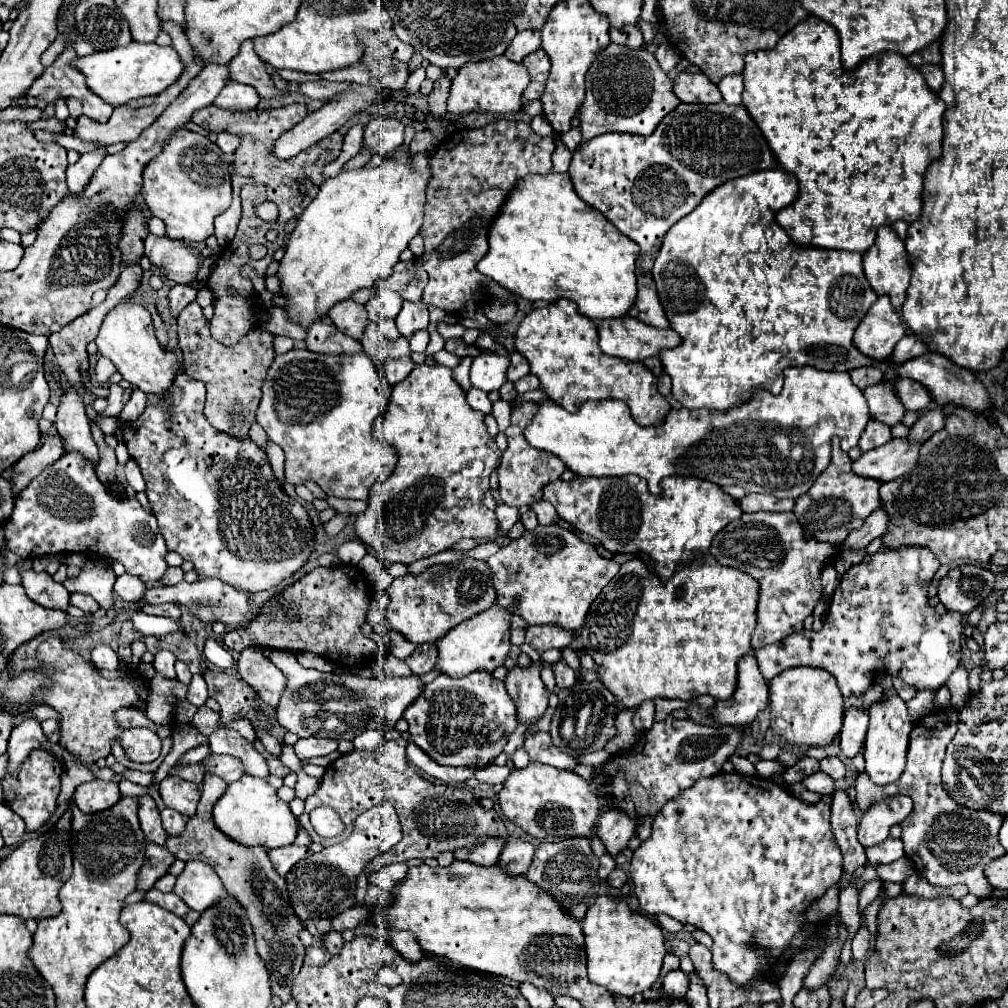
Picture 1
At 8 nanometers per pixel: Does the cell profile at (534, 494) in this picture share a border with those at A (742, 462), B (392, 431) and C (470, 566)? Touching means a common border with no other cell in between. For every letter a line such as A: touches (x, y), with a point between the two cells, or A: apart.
A: touches (536, 447)
B: touches (499, 461)
C: apart

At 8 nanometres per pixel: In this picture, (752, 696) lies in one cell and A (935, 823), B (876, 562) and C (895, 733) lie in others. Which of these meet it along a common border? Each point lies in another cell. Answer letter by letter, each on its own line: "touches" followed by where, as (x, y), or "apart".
A: apart
B: touches (758, 666)
C: apart

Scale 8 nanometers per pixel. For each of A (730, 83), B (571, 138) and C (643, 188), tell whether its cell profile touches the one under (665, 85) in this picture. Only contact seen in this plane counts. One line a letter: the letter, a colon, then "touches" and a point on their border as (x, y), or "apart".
A: apart
B: touches (581, 134)
C: touches (633, 133)

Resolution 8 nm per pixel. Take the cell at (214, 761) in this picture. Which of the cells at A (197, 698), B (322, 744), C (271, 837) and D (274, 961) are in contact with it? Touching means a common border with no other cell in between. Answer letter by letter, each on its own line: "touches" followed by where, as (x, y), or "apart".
A: apart
B: apart
C: touches (237, 779)
D: touches (218, 776)

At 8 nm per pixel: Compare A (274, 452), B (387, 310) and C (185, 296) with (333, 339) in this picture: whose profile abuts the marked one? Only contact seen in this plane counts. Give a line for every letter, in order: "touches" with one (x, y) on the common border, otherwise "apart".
A: apart
B: apart
C: apart

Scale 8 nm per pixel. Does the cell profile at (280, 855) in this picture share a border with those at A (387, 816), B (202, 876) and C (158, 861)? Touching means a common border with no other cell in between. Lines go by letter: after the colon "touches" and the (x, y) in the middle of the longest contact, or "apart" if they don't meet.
A: touches (296, 862)
B: apart
C: apart

